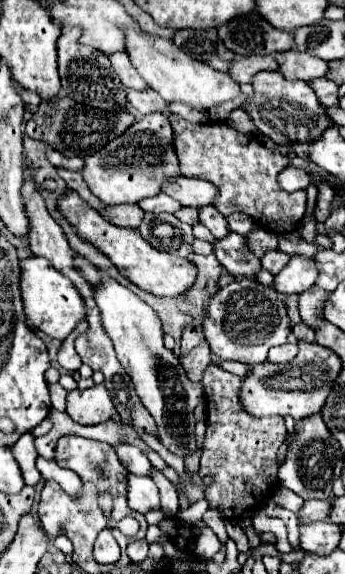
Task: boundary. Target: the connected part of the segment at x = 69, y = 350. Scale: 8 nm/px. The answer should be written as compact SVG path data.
M85 320L79 324L79 328L75 328L75 332L73 332L69 338L63 340L63 346L61 346L61 350L59 350L59 364L61 364L65 370L79 370L81 364L83 364L81 358L79 358L79 354L75 352L75 346L73 346L75 338L77 338L79 334L83 334L83 332L87 332L87 322L85 322Z

